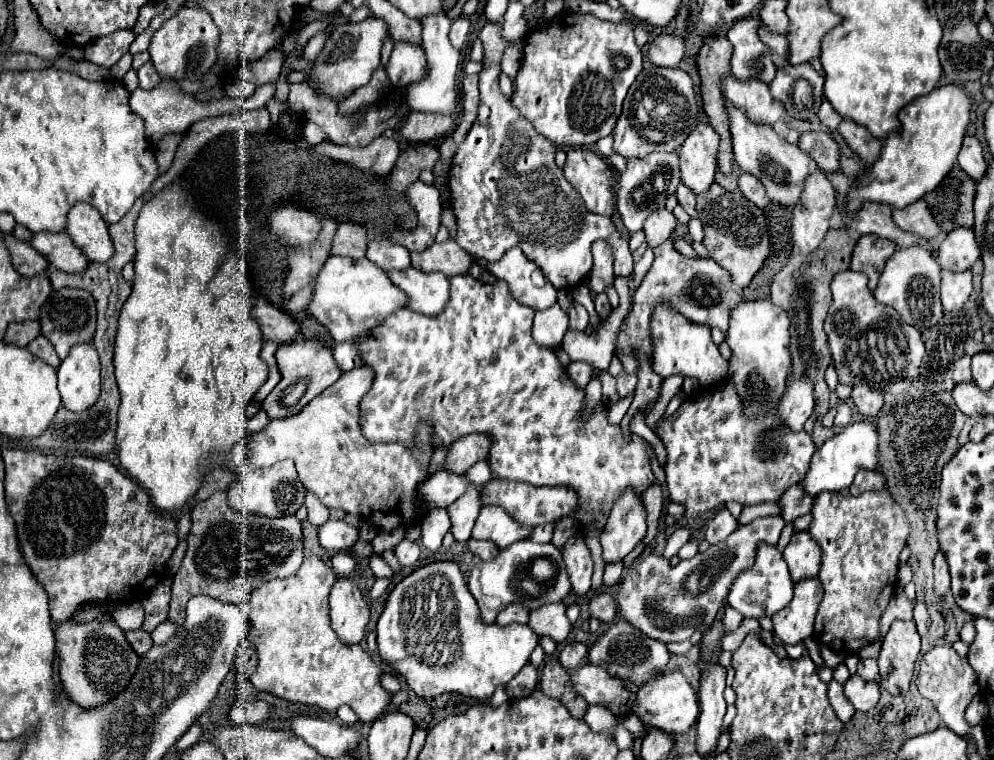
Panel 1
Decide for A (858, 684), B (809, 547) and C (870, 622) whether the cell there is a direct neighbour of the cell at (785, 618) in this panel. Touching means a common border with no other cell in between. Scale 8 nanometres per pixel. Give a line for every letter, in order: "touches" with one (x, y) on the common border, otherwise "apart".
A: apart
B: touches (806, 577)
C: touches (818, 605)

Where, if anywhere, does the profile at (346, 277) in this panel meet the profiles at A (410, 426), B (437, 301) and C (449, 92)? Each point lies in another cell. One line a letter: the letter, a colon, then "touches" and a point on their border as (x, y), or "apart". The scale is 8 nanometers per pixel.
A: touches (378, 323)
B: touches (399, 288)
C: apart

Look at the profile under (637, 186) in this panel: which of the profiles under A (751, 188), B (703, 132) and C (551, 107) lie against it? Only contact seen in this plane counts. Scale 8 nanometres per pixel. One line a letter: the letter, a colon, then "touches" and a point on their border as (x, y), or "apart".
A: apart
B: touches (678, 166)
C: apart

